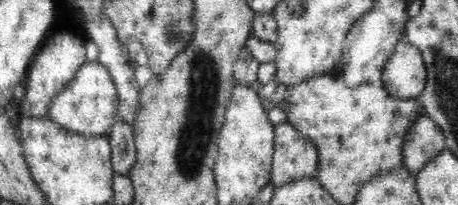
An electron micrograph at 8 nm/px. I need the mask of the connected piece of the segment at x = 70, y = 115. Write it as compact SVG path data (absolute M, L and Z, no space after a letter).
M87 61L78 69L72 82L52 100L47 118L79 135L107 135L121 118L118 91L110 71L98 61Z

